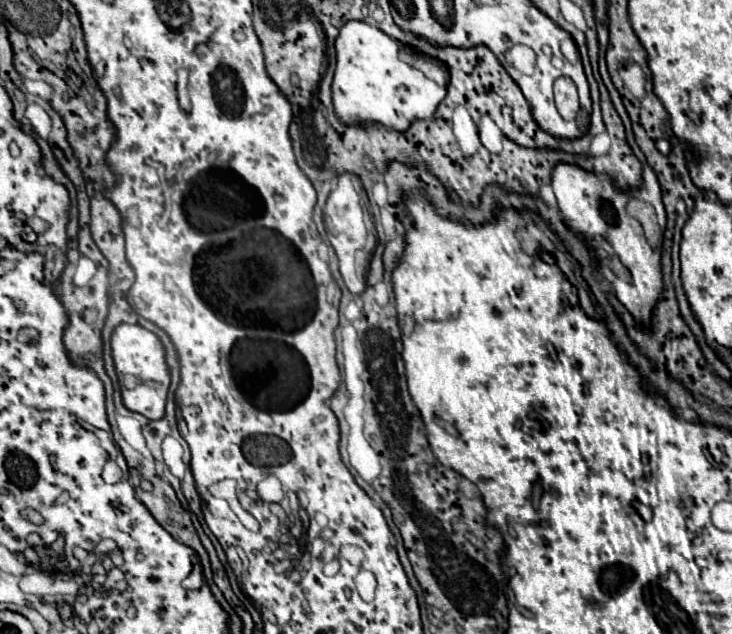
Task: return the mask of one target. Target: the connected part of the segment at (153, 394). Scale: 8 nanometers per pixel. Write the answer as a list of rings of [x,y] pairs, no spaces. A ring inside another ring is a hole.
[[[120,324],[112,334],[112,356],[118,372],[124,406],[148,420],[160,420],[166,412],[166,398],[170,388],[170,370],[166,364],[166,350],[154,332],[138,324]]]

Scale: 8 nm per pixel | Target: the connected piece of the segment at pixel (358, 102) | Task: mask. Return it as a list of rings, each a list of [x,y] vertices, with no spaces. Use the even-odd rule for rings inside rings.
[[[350,20],[342,26],[336,38],[338,62],[332,82],[332,100],[344,124],[380,122],[404,132],[414,118],[430,118],[436,112],[446,88],[400,60],[398,50],[400,42],[376,26],[362,20]]]

